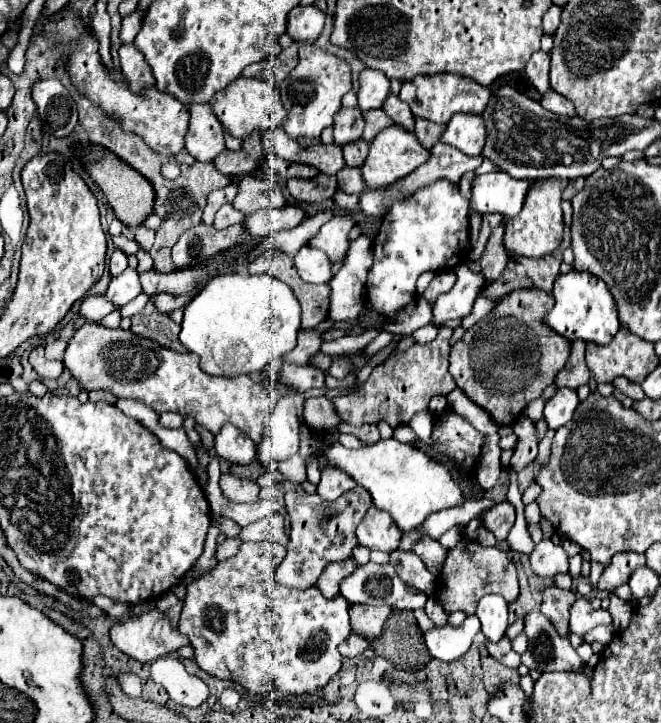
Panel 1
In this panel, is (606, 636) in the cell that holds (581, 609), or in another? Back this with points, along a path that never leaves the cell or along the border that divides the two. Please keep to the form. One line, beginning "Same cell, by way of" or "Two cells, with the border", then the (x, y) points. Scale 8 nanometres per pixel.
Two cells, with the border (584, 637), (590, 630), (593, 630), (598, 626), (612, 625)

